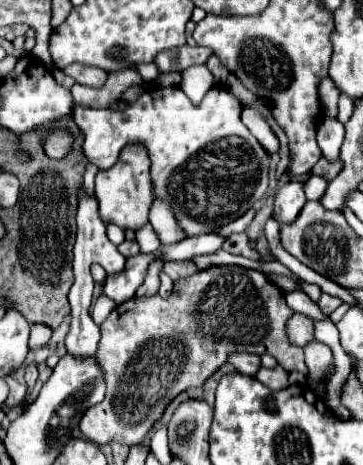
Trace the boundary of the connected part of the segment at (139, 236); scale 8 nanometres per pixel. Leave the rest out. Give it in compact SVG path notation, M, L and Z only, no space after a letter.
M150 224L142 226L142 230L136 232L136 242L138 242L138 246L140 246L140 252L146 252L146 254L148 254L148 252L156 252L158 246L160 246L158 236L154 234L154 230L152 230Z

